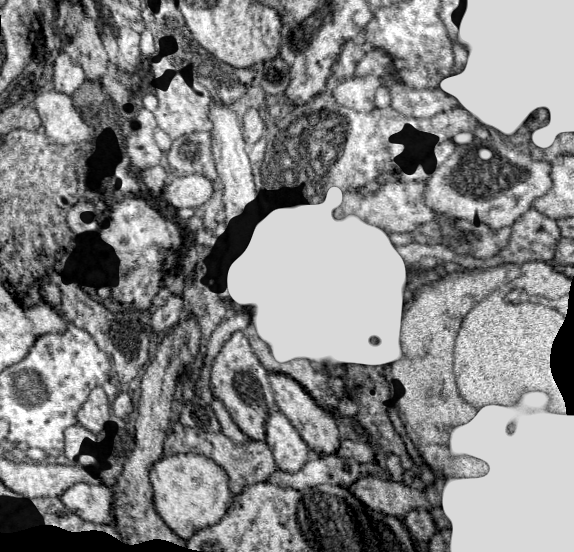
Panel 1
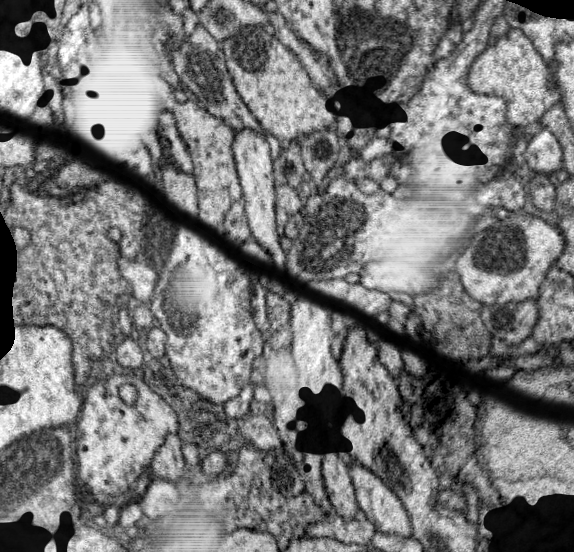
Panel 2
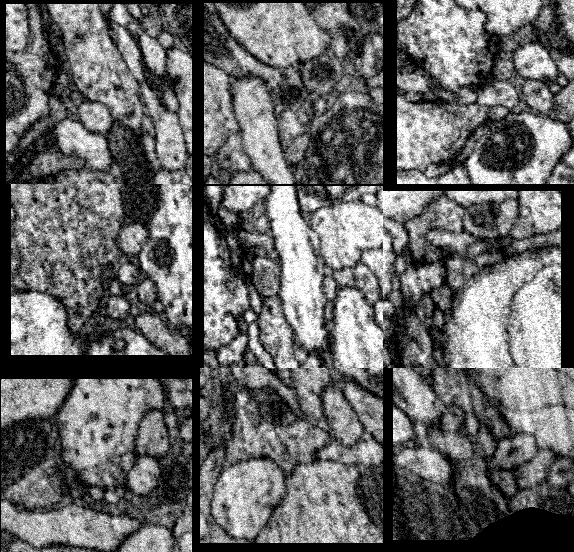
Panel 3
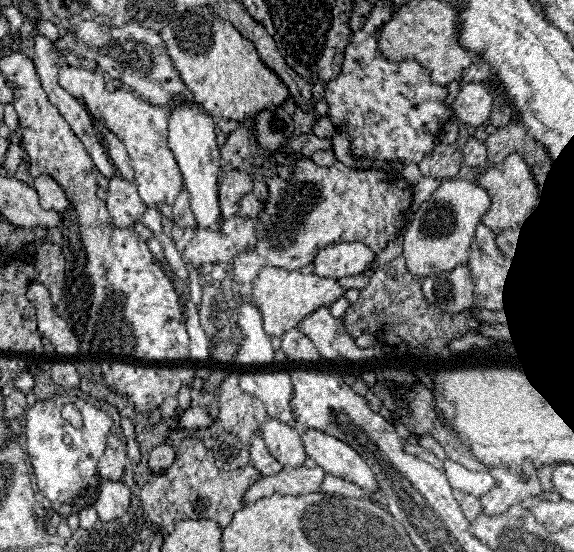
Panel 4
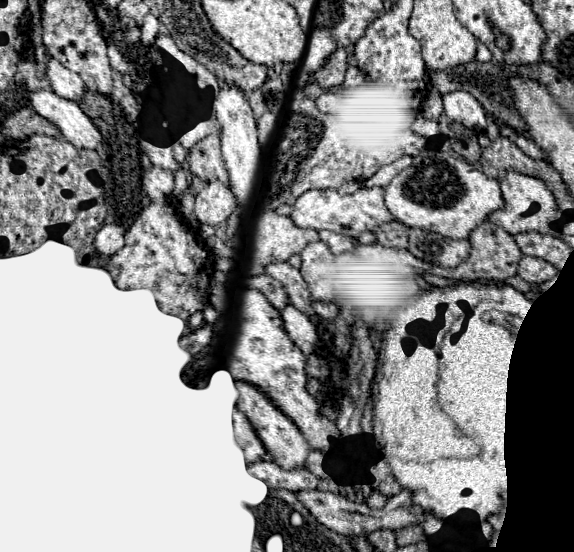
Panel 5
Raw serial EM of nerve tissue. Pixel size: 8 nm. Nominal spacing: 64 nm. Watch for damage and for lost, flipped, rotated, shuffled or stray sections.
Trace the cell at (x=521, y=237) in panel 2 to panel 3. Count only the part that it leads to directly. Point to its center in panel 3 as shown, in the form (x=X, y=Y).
(x=513, y=159)

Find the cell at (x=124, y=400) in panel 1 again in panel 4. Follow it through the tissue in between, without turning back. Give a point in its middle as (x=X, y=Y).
(x=162, y=458)

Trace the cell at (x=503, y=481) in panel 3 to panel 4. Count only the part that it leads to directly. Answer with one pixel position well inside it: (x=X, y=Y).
(x=469, y=504)

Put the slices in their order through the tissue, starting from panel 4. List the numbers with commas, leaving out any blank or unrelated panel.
4, 2, 3, 5, 1

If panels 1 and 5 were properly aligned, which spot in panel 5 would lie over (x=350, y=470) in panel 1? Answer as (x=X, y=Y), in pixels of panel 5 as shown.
(x=310, y=483)

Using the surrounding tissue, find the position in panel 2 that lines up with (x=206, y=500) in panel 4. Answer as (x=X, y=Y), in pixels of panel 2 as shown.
(x=262, y=517)

